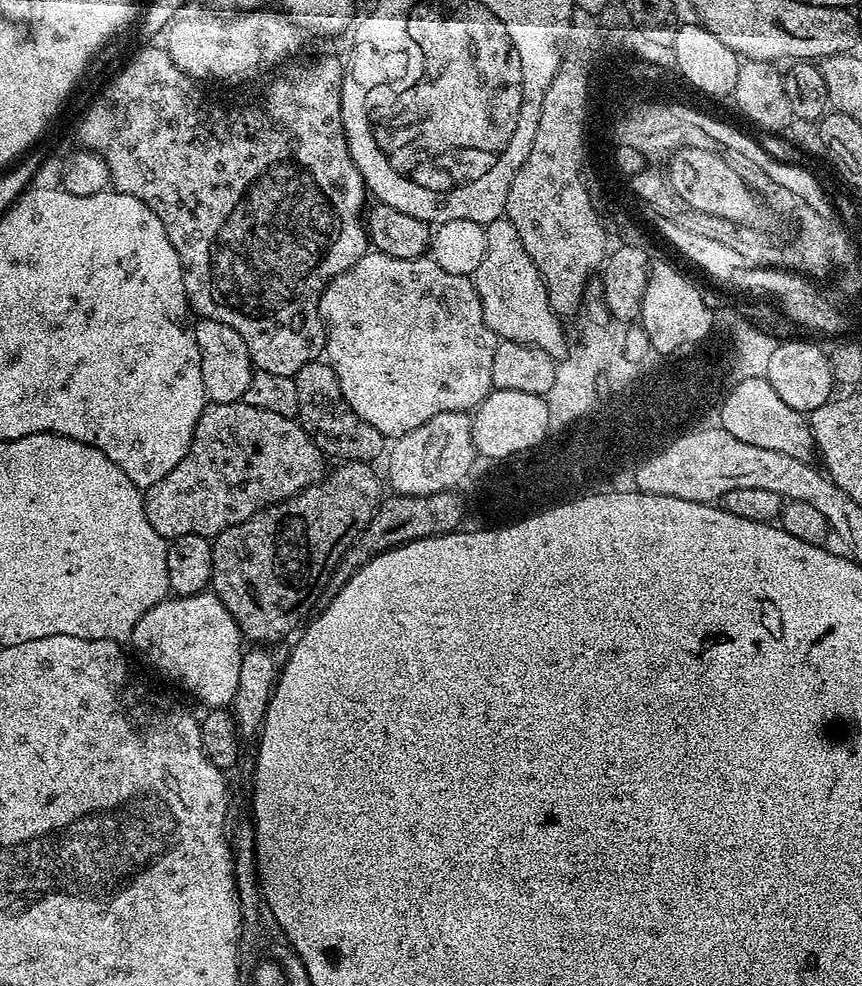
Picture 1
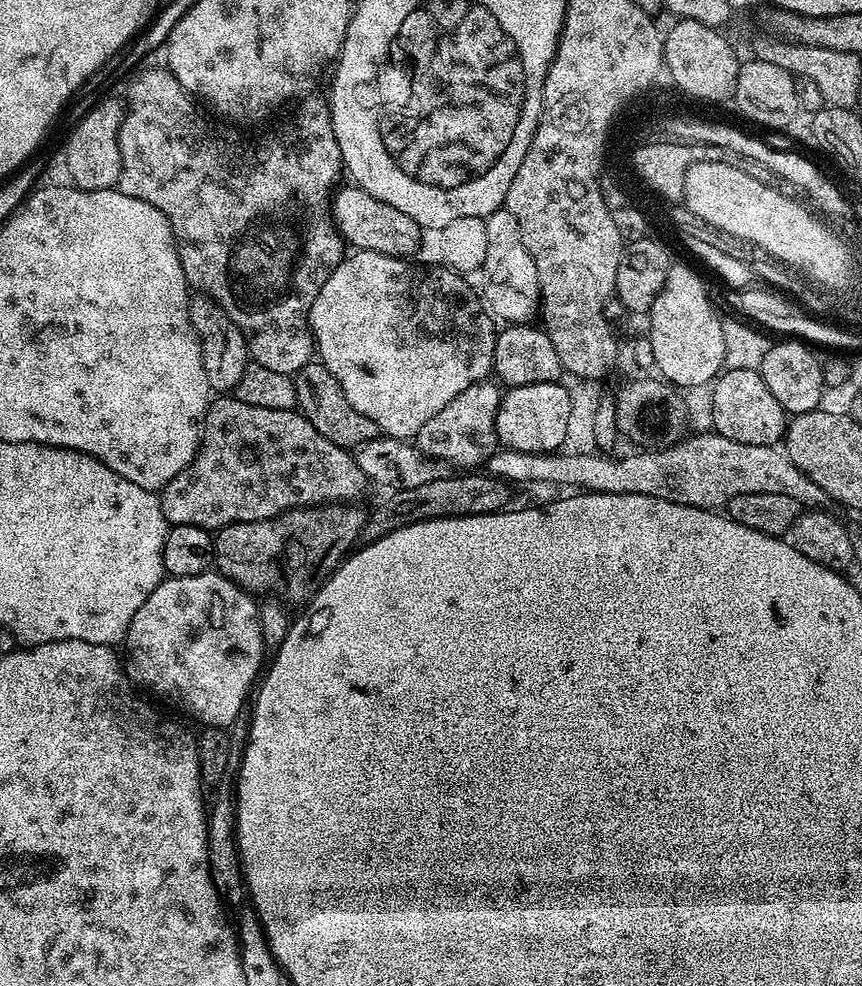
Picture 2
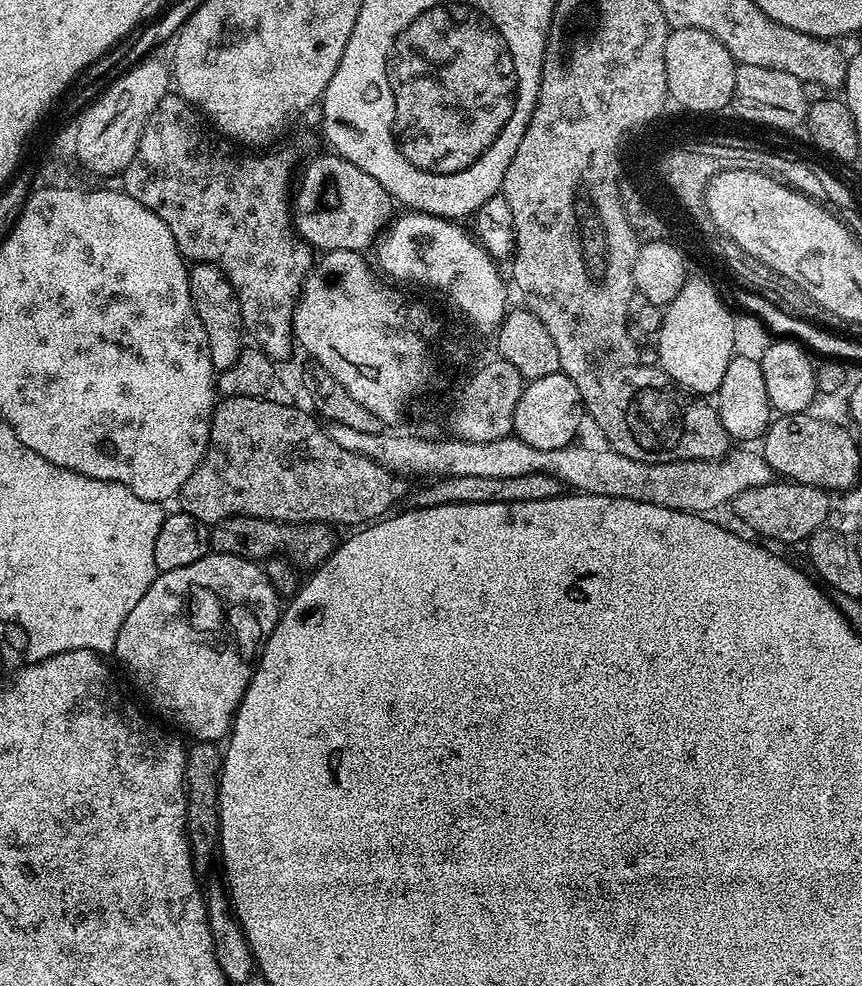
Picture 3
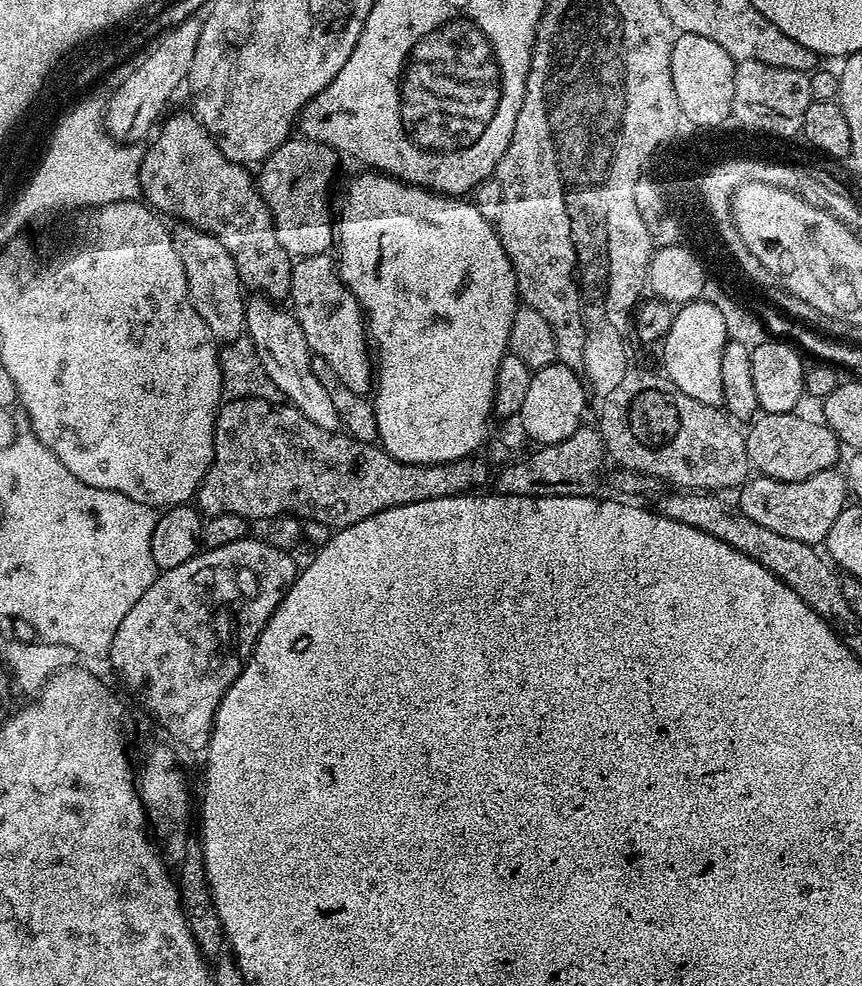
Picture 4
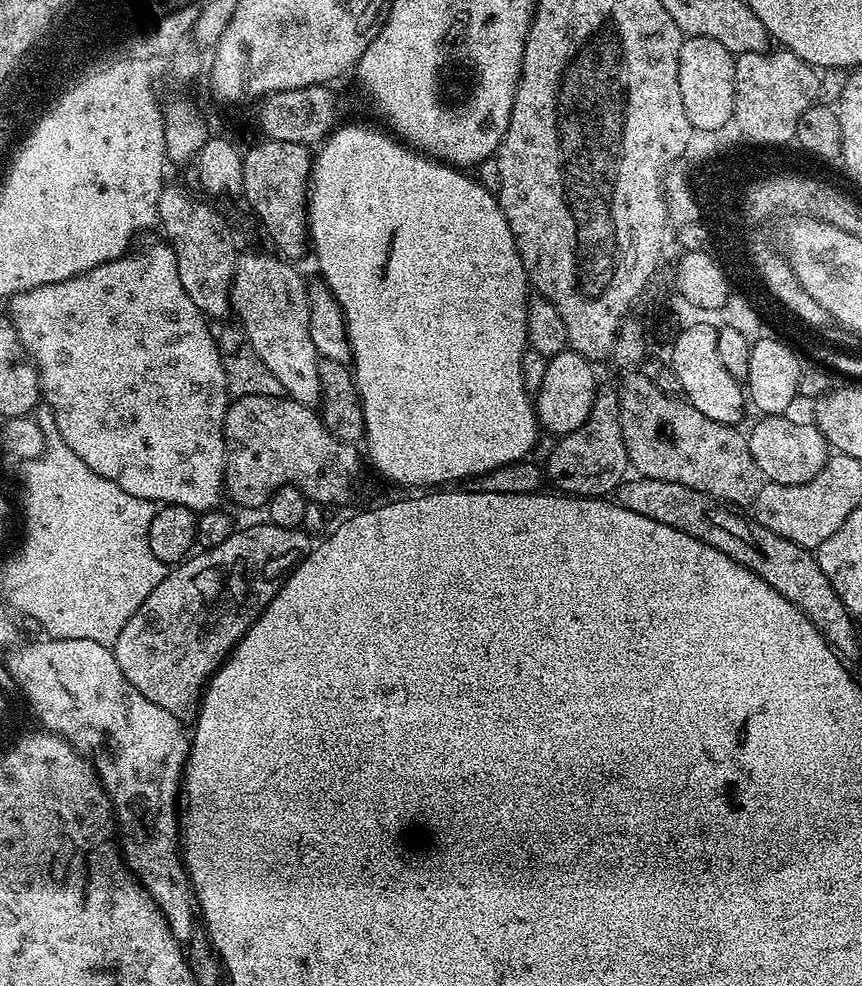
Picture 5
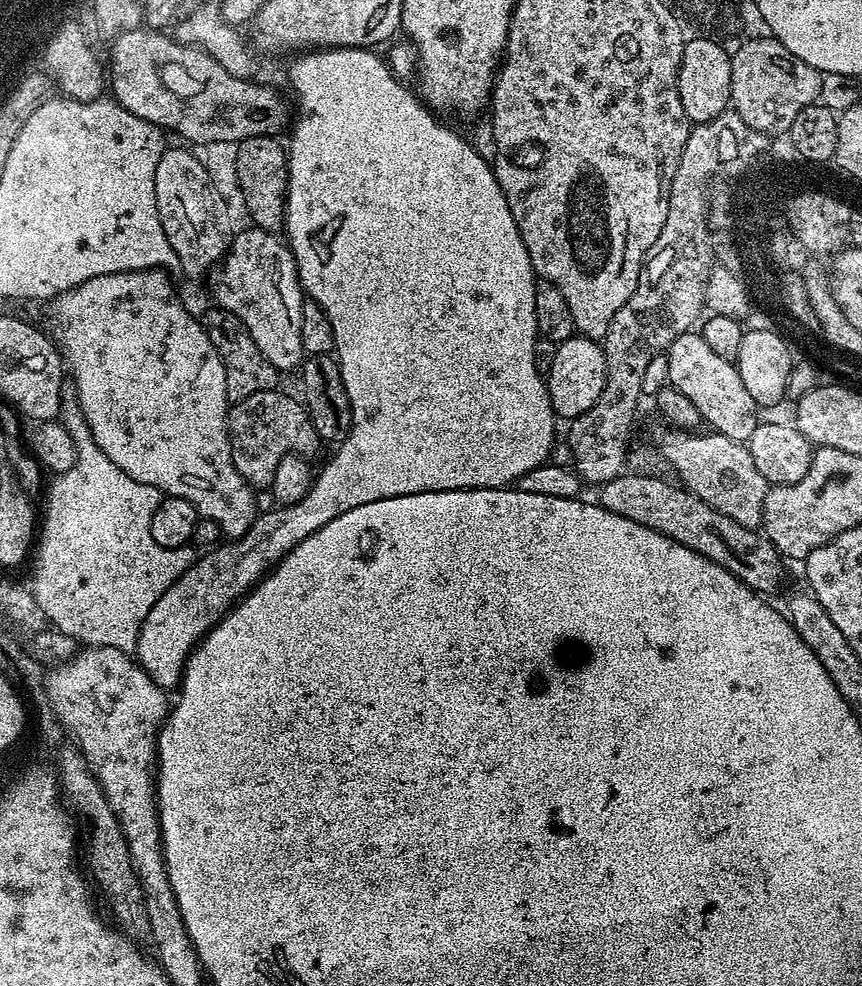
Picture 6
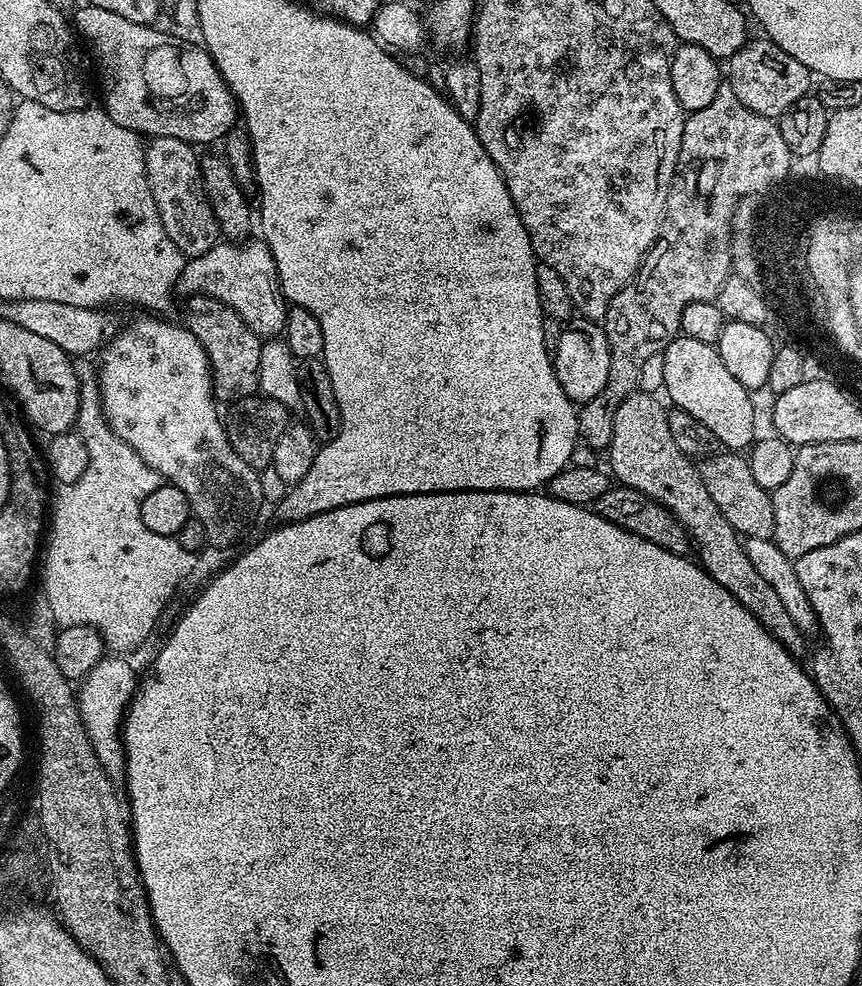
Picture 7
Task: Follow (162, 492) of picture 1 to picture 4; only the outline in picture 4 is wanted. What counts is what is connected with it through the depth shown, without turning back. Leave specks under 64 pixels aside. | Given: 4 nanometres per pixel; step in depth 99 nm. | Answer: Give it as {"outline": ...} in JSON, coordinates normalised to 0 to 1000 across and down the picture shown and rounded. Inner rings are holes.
{"outline":[[[270,406],[256,409],[251,419],[248,465],[239,485],[230,493],[225,511],[238,524],[271,521],[282,527],[314,529],[321,523],[342,523],[349,528],[377,531],[381,538],[411,533],[434,521],[476,509],[499,509],[503,505],[542,503],[551,500],[566,487],[565,466],[542,462],[521,471],[472,471],[462,469],[440,449],[415,448],[398,437],[384,438],[364,432],[355,420],[338,410],[314,410],[307,406]]]}

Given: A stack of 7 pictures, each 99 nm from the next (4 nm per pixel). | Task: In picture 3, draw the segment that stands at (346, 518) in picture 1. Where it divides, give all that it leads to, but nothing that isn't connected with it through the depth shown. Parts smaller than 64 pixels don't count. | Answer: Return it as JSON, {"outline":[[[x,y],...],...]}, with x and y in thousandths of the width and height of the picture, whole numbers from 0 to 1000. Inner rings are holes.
{"outline":[[[268,523],[245,532],[244,556],[248,560],[266,560],[298,570],[306,570],[328,562],[335,569],[339,567],[341,571],[362,578],[375,572],[390,559],[392,547],[390,548],[385,540],[389,539],[378,531],[326,531],[324,527]]]}

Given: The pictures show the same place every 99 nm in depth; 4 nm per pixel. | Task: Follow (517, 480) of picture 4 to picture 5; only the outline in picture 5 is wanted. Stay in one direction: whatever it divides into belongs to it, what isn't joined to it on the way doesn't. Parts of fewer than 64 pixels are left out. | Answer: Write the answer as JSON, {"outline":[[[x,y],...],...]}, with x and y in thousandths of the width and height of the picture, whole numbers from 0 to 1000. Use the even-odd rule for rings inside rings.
{"outline":[[[697,392],[689,404],[684,424],[680,424],[671,436],[660,442],[648,443],[644,449],[636,462],[636,472],[632,470],[629,478],[635,490],[640,490],[646,500],[679,505],[709,504],[724,490],[724,478],[731,475],[719,431],[718,397],[713,392]]]}

